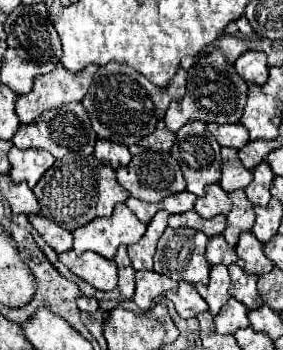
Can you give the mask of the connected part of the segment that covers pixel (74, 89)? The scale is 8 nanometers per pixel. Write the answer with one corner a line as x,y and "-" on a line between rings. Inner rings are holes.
58,65
52,73
36,77
32,91
28,95
20,95
16,101
20,123
28,125
36,121
46,109
60,107
70,101
82,101
96,69
96,65
88,65
78,73
70,73
62,65

